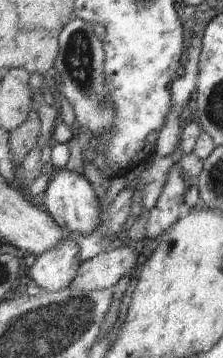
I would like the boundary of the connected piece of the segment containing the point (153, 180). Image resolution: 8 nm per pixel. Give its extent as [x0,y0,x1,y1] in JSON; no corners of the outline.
[142,154,177,210]

